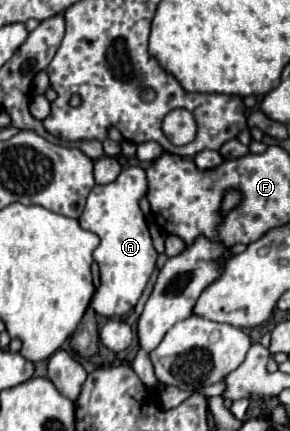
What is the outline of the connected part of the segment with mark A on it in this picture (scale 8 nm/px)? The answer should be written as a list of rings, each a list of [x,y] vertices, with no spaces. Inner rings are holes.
[[[135,166],[125,168],[111,184],[95,186],[89,192],[85,210],[79,216],[79,226],[101,238],[101,244],[93,252],[93,260],[99,264],[101,284],[93,294],[91,306],[107,318],[121,318],[135,308],[157,262],[157,252],[139,208],[139,198],[145,196],[145,190],[145,170]]]

